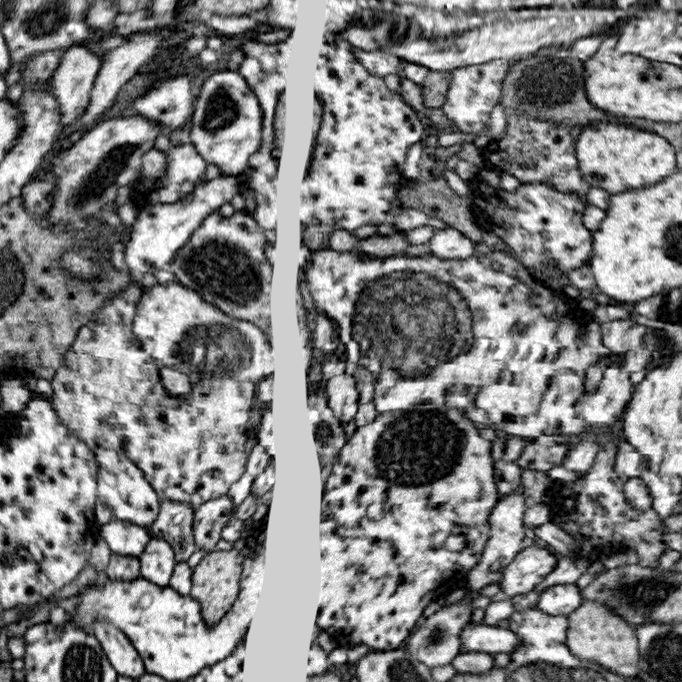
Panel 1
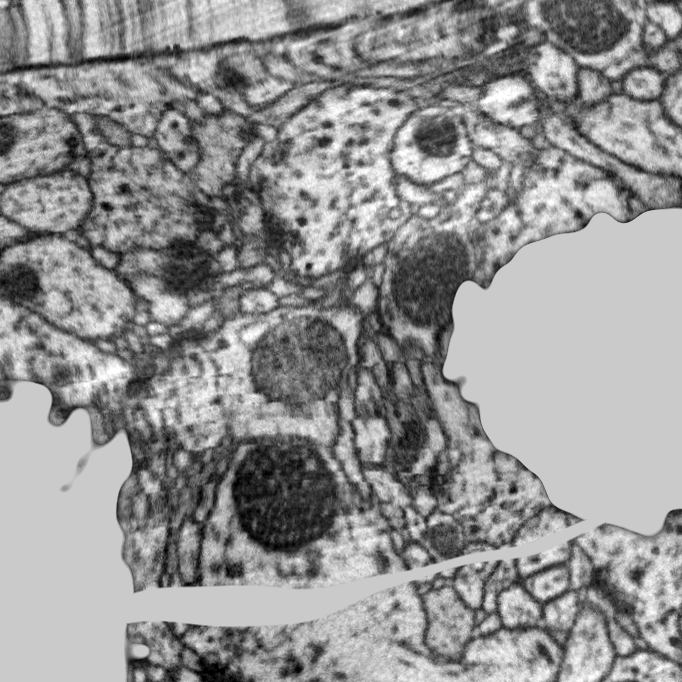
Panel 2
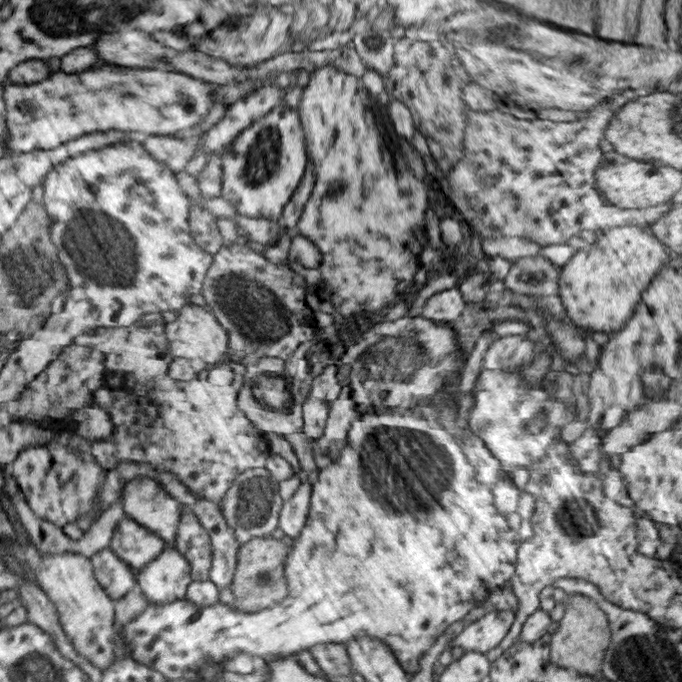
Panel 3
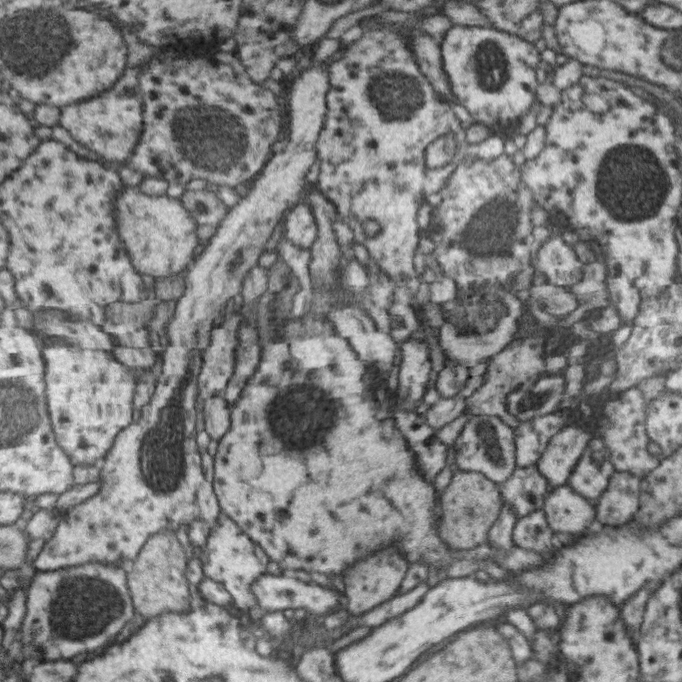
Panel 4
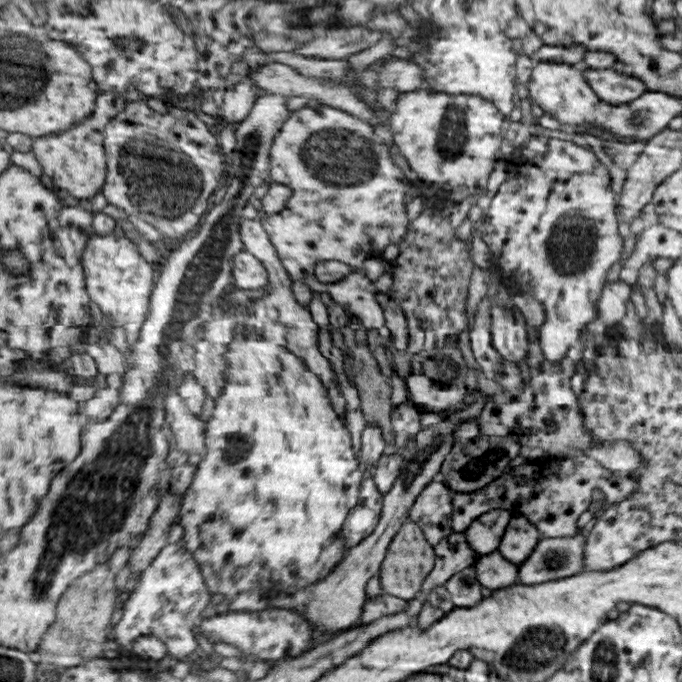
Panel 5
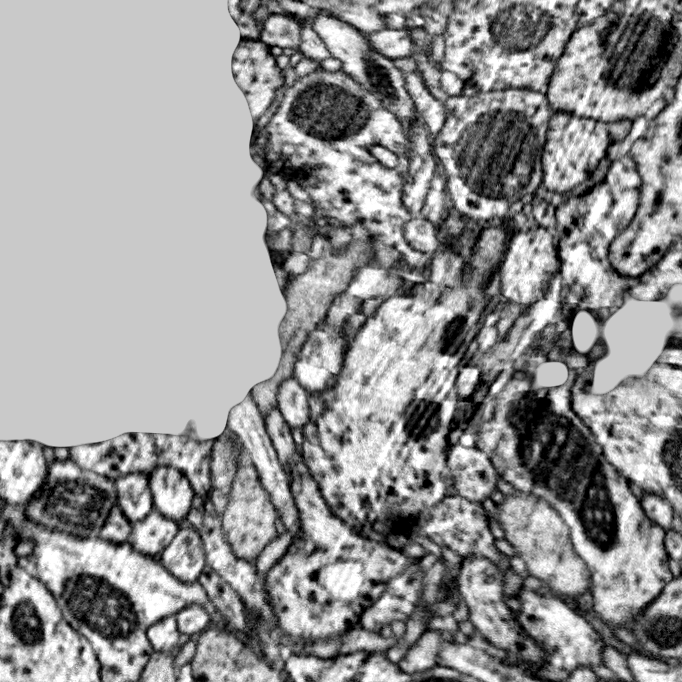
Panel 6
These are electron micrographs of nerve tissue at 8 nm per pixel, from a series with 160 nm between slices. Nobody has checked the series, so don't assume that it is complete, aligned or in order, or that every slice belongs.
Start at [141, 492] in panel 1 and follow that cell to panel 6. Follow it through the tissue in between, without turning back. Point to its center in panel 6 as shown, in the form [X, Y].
[169, 494]

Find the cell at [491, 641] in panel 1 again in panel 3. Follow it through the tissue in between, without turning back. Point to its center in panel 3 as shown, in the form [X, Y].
[459, 677]

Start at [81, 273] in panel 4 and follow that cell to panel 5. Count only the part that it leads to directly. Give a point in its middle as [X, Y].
[48, 311]

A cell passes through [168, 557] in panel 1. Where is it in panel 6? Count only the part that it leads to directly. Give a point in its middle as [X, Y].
[151, 536]

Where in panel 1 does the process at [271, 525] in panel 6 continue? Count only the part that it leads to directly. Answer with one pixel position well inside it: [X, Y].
[214, 581]

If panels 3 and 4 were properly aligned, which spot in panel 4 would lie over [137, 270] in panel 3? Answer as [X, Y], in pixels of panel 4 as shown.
[603, 197]

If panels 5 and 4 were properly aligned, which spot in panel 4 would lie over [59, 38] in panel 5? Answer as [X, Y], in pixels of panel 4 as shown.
[86, 8]

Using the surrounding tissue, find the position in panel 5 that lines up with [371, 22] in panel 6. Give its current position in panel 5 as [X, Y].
[272, 56]

